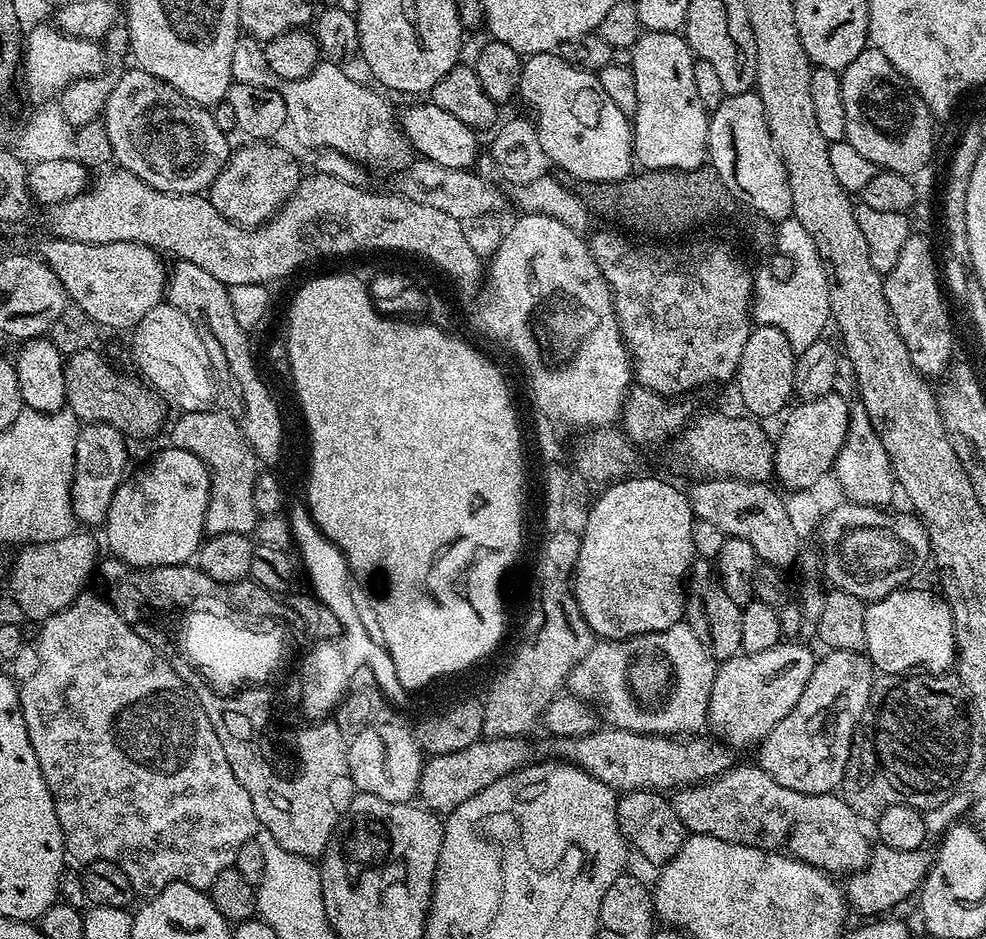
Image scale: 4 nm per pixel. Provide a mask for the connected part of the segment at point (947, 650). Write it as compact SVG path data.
M905 586L886 594L881 600L873 600L866 607L866 646L864 652L872 661L877 673L890 676L923 670L928 674L941 674L958 660L956 650L956 627L952 617L952 608L943 595L931 592L928 588Z

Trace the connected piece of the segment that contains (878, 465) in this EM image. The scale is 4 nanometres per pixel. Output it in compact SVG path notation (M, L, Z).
M856 402L848 410L848 429L846 430L846 442L842 442L842 450L836 456L834 465L834 477L840 483L844 491L843 499L854 504L865 504L875 508L884 508L892 500L892 495L897 495L898 485L896 477L892 474L892 459L886 454L870 418L866 414L863 404Z

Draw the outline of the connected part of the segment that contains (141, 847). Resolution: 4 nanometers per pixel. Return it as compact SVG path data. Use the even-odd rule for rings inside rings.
M81 594L70 606L58 610L49 620L39 625L40 657L36 660L32 677L25 684L19 685L20 709L26 722L30 746L34 746L34 758L38 758L38 766L52 795L67 855L71 859L73 856L74 859L81 860L81 865L84 866L93 864L95 860L114 862L124 871L126 878L130 878L137 894L144 898L166 890L166 886L171 883L188 883L198 889L211 889L214 878L218 878L222 870L233 867L238 850L257 835L258 821L254 814L256 802L250 794L246 794L246 790L242 790L242 782L234 778L234 770L230 770L230 762L226 762L222 742L218 742L218 734L214 734L214 726L210 726L206 710L202 710L196 693L180 677L179 671L175 667L171 668L160 657L161 653L148 641L147 635L139 636L124 621L117 605L103 595L88 595Z

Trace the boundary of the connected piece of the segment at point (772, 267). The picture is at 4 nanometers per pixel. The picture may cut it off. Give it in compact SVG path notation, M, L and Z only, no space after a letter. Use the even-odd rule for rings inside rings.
M795 218L776 224L776 243L772 254L765 268L755 269L750 312L757 325L765 324L782 330L793 351L803 354L830 324L832 311L828 275L824 273L824 264L810 234L806 234L806 226Z

